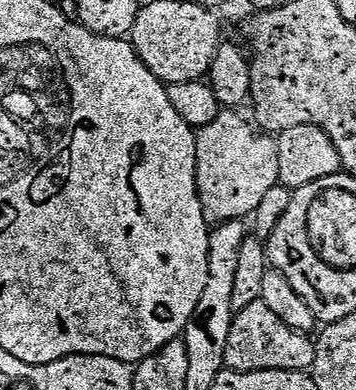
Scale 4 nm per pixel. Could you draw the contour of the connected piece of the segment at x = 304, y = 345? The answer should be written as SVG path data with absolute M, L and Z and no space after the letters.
M264 300L239 309L230 326L230 342L226 342L225 365L234 372L308 372L316 361L316 340L296 332Z

